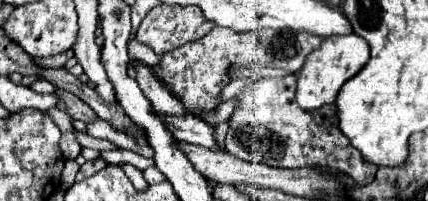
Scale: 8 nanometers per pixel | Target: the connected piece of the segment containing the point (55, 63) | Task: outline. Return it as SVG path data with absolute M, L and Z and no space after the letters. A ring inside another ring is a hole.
M71 50L61 52L59 56L51 56L46 58L34 58L33 61L36 65L42 68L63 68L65 62L71 58Z

